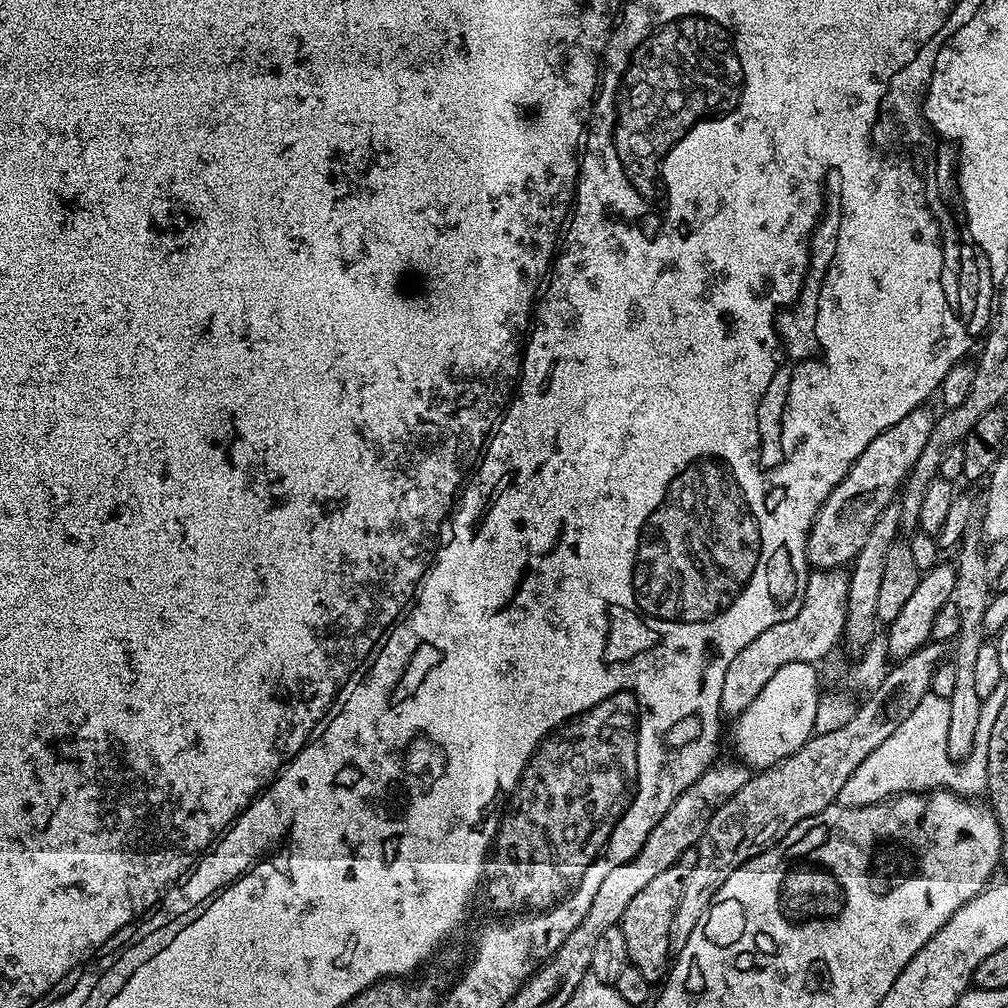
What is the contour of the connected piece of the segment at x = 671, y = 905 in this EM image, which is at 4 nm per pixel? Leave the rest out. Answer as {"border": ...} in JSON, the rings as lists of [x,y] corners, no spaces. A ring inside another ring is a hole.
{"border":[[[696,848],[686,850],[670,870],[658,874],[641,892],[626,906],[626,914],[622,914],[619,927],[626,938],[628,963],[637,968],[653,986],[659,985],[667,976],[670,967],[670,957],[673,955],[670,942],[670,922],[674,922],[674,910],[682,898],[682,890],[686,886],[686,878],[690,878],[690,870],[698,862]]]}

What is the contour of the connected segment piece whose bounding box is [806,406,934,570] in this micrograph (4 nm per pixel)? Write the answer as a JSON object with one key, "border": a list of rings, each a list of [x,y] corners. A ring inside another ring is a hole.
{"border":[[[924,406],[914,409],[902,422],[894,422],[894,426],[878,434],[878,438],[862,450],[854,466],[850,466],[846,478],[834,486],[808,532],[806,560],[809,565],[812,563],[813,569],[840,570],[856,559],[862,542],[866,542],[866,534],[870,534],[870,526],[874,526],[874,518],[878,518],[887,504],[893,503],[894,494],[901,491],[914,462],[918,462],[918,454],[922,454],[926,446],[926,438],[930,438],[934,416],[926,409]]]}

